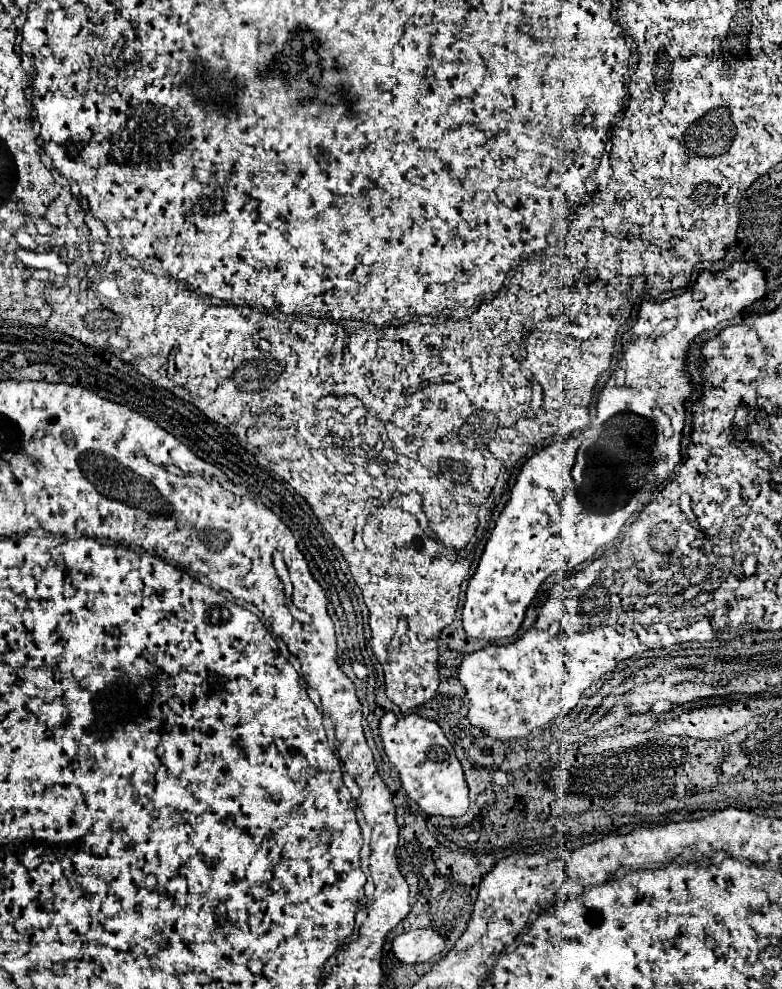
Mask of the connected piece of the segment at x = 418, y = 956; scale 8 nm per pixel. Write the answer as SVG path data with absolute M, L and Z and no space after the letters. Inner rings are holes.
M409 930L393 940L393 952L403 964L421 964L445 948L443 938L433 930Z

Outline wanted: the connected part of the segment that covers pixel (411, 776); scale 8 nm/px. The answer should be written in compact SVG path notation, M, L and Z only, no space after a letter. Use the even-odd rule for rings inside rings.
M387 712L379 722L379 736L389 760L399 770L401 784L411 800L415 800L431 816L463 816L469 808L467 782L453 746L441 732L439 724L417 714L395 716Z

